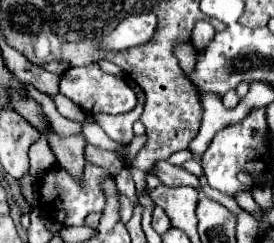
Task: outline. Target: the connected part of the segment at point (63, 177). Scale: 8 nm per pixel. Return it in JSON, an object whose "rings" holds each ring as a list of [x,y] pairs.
{"rings":[[[86,162],[84,166],[84,176],[82,176],[82,182],[80,180],[74,180],[64,168],[60,168],[56,164],[54,170],[46,172],[42,182],[40,182],[40,200],[42,200],[42,208],[48,216],[48,204],[56,204],[56,202],[62,202],[62,208],[64,208],[64,216],[52,216],[56,222],[60,222],[62,226],[86,226],[84,218],[90,214],[90,212],[102,212],[104,206],[106,206],[106,196],[102,192],[102,182],[108,178],[110,174],[104,170],[104,168],[98,168],[96,164],[90,164]]]}

